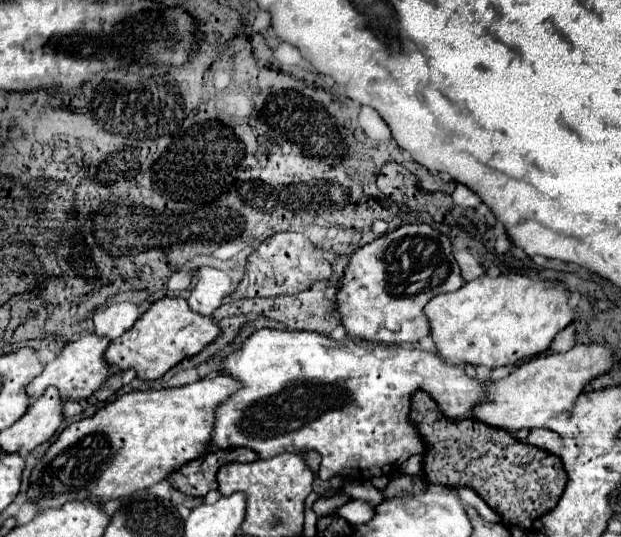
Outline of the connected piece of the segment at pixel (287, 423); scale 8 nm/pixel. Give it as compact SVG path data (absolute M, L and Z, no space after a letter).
M288 329L254 331L240 349L222 359L222 373L240 381L242 387L214 411L214 431L210 441L218 449L248 447L256 451L260 459L268 459L284 451L298 453L314 449L322 455L318 471L322 481L332 477L372 479L388 475L400 469L408 457L424 453L422 435L409 420L412 395L416 391L432 395L440 413L450 421L466 419L472 407L484 401L486 391L486 385L468 377L460 365L450 365L436 353L428 353L418 347L408 349L402 345L380 345L352 339L338 343L318 333Z

